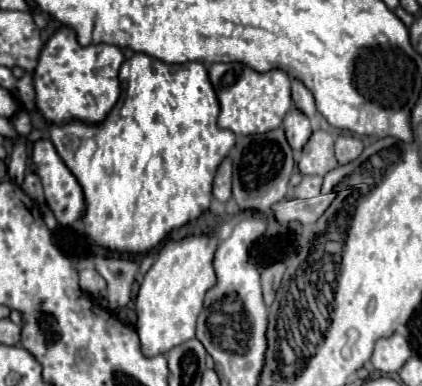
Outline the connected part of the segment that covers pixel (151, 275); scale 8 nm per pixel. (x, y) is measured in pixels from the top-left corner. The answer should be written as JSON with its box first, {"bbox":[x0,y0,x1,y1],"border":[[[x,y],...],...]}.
{"bbox":[135,235,217,355],"border":[[[189,235],[179,241],[167,241],[155,257],[155,263],[143,277],[135,299],[137,333],[145,355],[167,353],[171,347],[195,337],[197,317],[203,309],[205,293],[215,287],[217,277],[213,257],[217,251],[215,235]]]}

